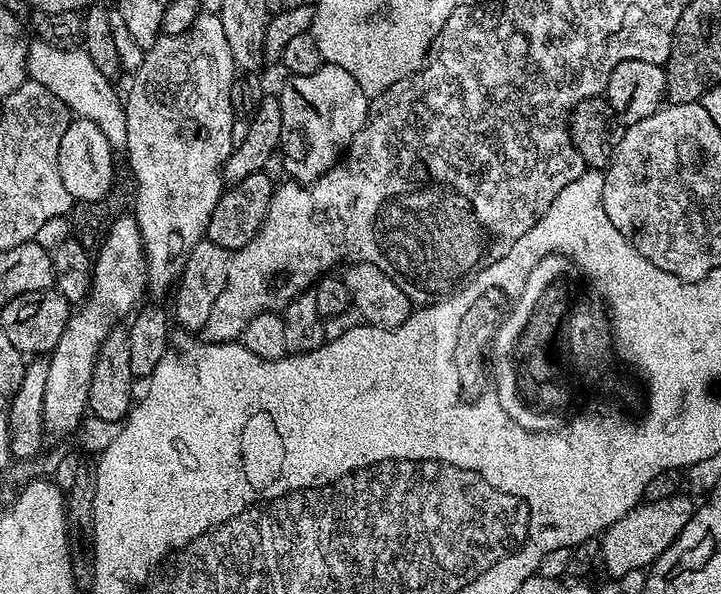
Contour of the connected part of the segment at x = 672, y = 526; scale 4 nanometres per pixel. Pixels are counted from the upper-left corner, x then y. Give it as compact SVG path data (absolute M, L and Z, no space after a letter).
M677 494L661 500L641 502L631 508L626 515L618 518L611 526L604 529L599 537L600 560L608 571L609 577L630 574L630 570L647 570L652 567L660 555L682 534L686 522L690 522L694 511L693 497Z

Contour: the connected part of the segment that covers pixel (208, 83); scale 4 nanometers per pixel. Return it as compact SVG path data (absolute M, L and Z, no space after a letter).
M200 14L196 21L193 22L193 25L184 33L174 34L173 36L161 35L157 39L155 46L144 52L144 60L141 62L140 68L137 68L131 77L133 78L132 89L129 90L128 96L126 92L126 99L123 101L127 128L126 155L128 155L128 164L132 167L133 174L136 175L136 209L134 209L134 215L142 234L144 257L148 267L148 288L151 291L164 292L168 287L169 291L179 281L180 276L184 273L190 250L194 250L194 246L199 240L205 239L208 223L210 222L210 214L214 214L214 206L218 206L220 193L226 187L224 163L226 163L228 156L233 152L231 126L234 119L232 107L228 101L228 85L231 84L232 79L237 75L238 65L231 58L229 43L226 42L225 31L222 30L222 22L219 15L206 16L206 14Z

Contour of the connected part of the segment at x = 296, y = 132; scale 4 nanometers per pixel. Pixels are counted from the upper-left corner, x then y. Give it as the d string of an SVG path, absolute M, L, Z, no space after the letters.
M325 63L316 73L289 75L288 85L278 92L282 128L279 147L284 152L284 168L297 184L313 184L348 151L352 139L364 128L370 97L346 70Z

